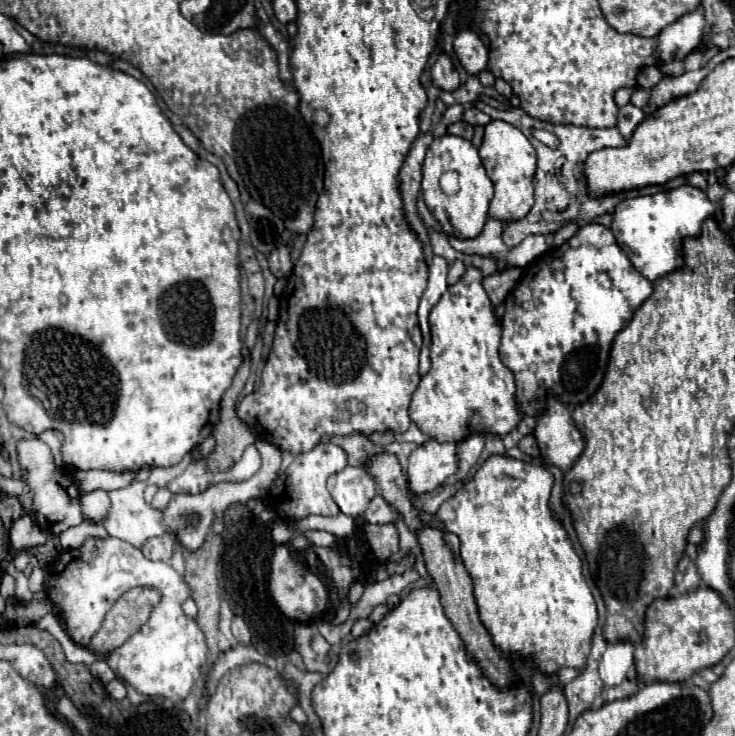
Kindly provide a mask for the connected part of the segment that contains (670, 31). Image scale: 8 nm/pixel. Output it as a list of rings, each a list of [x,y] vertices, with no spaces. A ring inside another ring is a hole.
[[[701,4],[695,10],[681,16],[677,22],[665,26],[659,34],[659,48],[657,48],[659,70],[671,76],[683,74],[685,58],[701,42],[703,28],[705,28],[705,12]]]

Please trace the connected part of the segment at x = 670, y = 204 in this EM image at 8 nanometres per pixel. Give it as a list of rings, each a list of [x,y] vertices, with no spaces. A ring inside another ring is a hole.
[[[679,186],[669,192],[659,192],[653,196],[637,196],[623,200],[613,214],[611,230],[631,260],[631,264],[647,278],[657,280],[685,266],[683,262],[683,240],[701,234],[701,224],[705,218],[715,216],[715,206],[709,202],[707,194],[695,186]]]

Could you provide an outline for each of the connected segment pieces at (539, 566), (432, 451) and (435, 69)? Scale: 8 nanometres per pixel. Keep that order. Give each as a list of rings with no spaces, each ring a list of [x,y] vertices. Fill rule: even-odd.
[[[491,456],[469,484],[461,486],[453,498],[443,502],[437,514],[445,528],[459,536],[461,560],[473,580],[479,616],[489,630],[493,644],[501,652],[523,658],[533,656],[535,668],[545,676],[551,676],[565,666],[583,670],[591,650],[591,636],[597,626],[597,606],[585,582],[581,560],[575,554],[567,532],[553,520],[549,510],[551,488],[553,476],[543,466],[513,460],[509,456]]]
[[[427,440],[411,456],[407,466],[409,492],[425,494],[439,488],[457,470],[457,444]]]
[[[439,54],[435,64],[431,66],[433,84],[441,90],[455,90],[459,86],[459,74],[447,54]]]

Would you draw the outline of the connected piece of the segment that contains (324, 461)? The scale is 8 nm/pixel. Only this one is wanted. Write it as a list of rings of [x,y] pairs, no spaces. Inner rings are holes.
[[[321,442],[317,444],[313,450],[309,450],[307,454],[299,454],[285,470],[281,480],[285,480],[285,488],[281,492],[283,496],[283,504],[289,508],[277,508],[277,512],[287,518],[289,522],[295,522],[299,518],[305,518],[309,514],[319,514],[319,516],[337,516],[339,514],[339,506],[335,504],[335,500],[331,498],[329,490],[325,488],[325,482],[331,474],[341,472],[347,466],[347,454],[335,446],[335,444],[327,444]]]

